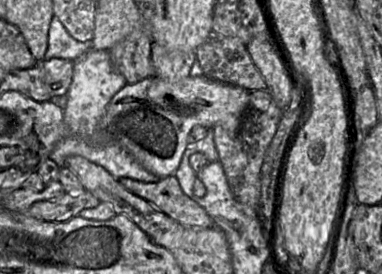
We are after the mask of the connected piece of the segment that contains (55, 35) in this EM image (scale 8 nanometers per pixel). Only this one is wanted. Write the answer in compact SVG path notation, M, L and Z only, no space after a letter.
M56 16L52 18L44 60L60 58L74 61L82 57L90 48L90 41L81 42L74 39Z

